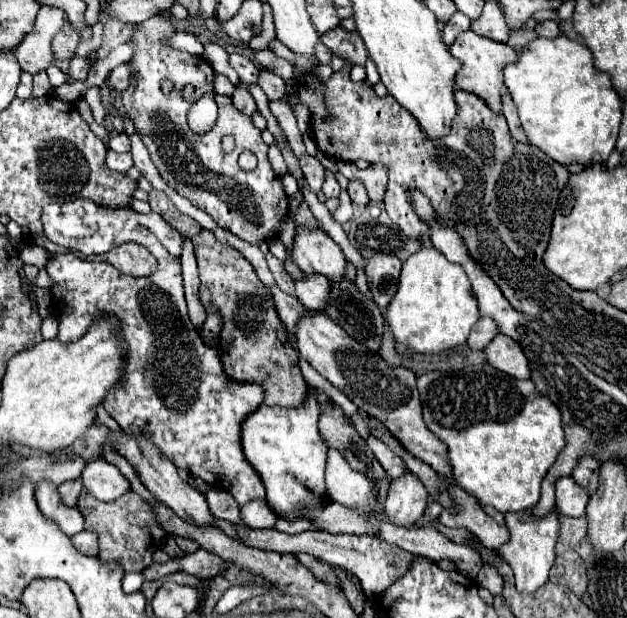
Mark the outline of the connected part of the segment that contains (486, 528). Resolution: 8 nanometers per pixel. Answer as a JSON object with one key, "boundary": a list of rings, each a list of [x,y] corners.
{"boundary":[[[440,477],[440,481],[444,487],[448,487],[448,491],[452,493],[452,497],[456,501],[456,507],[442,511],[442,515],[440,515],[442,525],[452,527],[452,529],[466,527],[488,549],[498,549],[500,545],[504,545],[510,539],[506,525],[498,525],[492,517],[488,517],[482,511],[482,507],[476,503],[474,497],[470,497],[458,485],[446,483],[444,477]]]}

